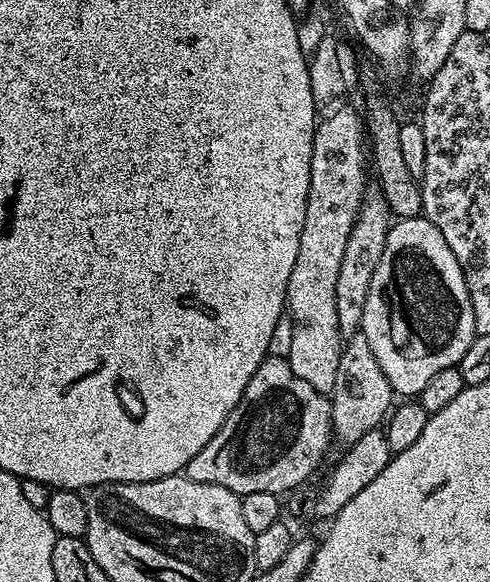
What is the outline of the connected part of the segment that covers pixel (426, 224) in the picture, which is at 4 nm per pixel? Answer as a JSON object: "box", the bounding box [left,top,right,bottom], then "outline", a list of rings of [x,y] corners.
{"box":[361,215,474,399],"outline":[[[421,215],[417,217],[403,217],[395,220],[388,231],[388,239],[384,243],[384,256],[380,258],[380,264],[376,267],[376,275],[372,275],[372,287],[368,287],[368,303],[364,303],[364,315],[362,316],[361,333],[368,339],[368,347],[372,347],[372,355],[376,355],[376,363],[380,363],[380,371],[388,379],[388,383],[394,388],[395,394],[402,399],[417,398],[420,391],[428,384],[428,379],[432,375],[437,375],[439,371],[457,367],[464,351],[474,342],[474,316],[472,315],[472,299],[468,295],[468,287],[464,279],[464,271],[460,271],[460,263],[456,263],[456,255],[452,255],[452,247],[448,247],[448,242],[444,235],[434,226],[428,218]]]}

